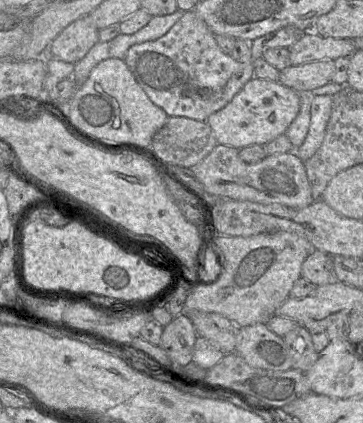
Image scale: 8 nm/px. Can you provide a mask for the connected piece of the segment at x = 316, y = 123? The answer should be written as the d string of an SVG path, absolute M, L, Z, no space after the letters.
M330 82L312 91L314 97L311 101L309 130L303 144L294 149L303 162L310 159L320 148L333 110L333 96L342 93L345 88L346 85Z

